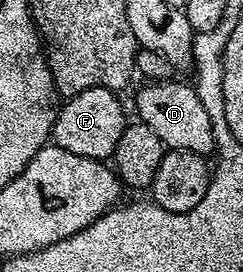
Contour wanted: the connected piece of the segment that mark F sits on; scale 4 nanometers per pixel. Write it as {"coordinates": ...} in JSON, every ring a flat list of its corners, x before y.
{"coordinates":[[92,88,68,97,58,107,53,123,52,143,63,150,71,150,71,154,79,154,79,158,108,161,115,146,119,146,119,138,123,138,123,130,127,127,125,108,117,99,118,93,110,88]]}

